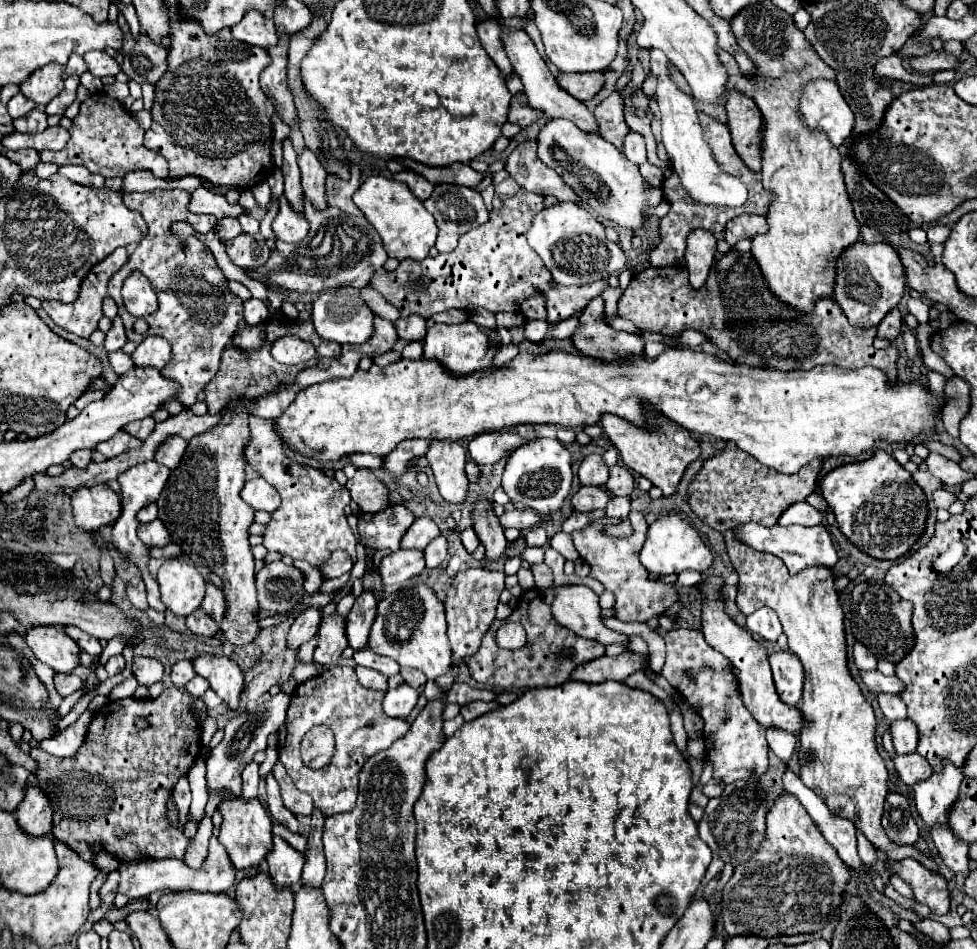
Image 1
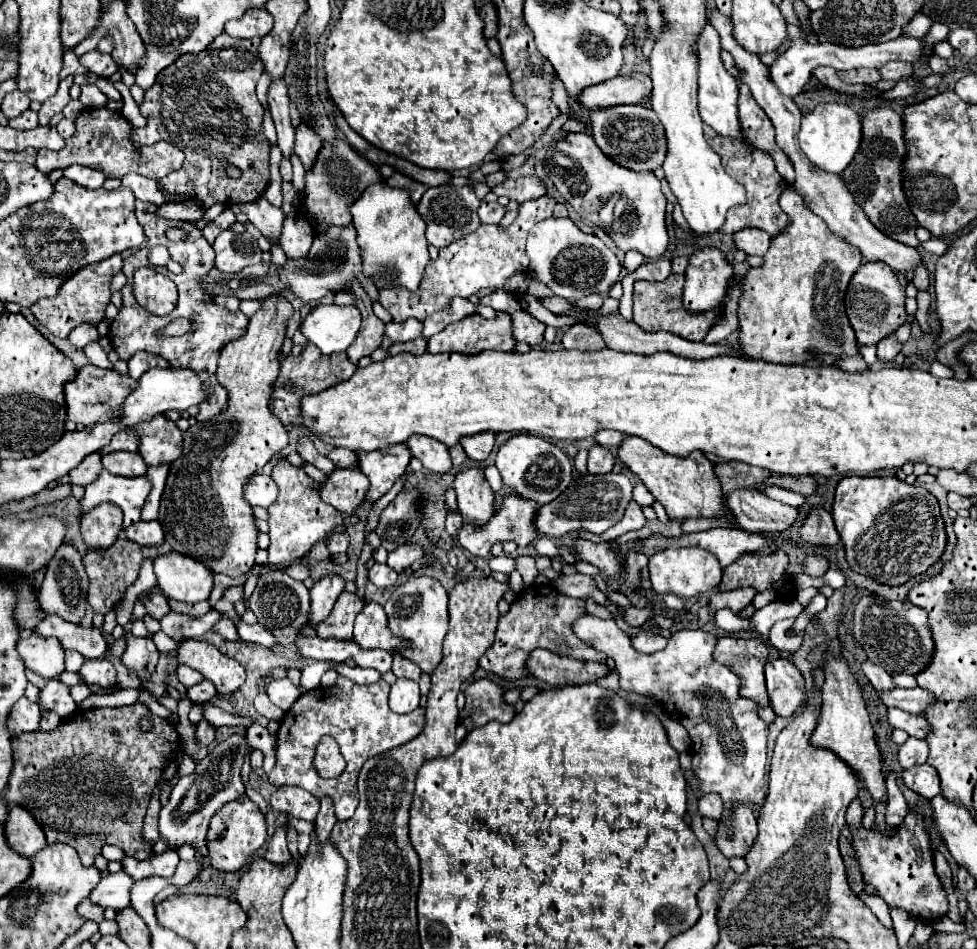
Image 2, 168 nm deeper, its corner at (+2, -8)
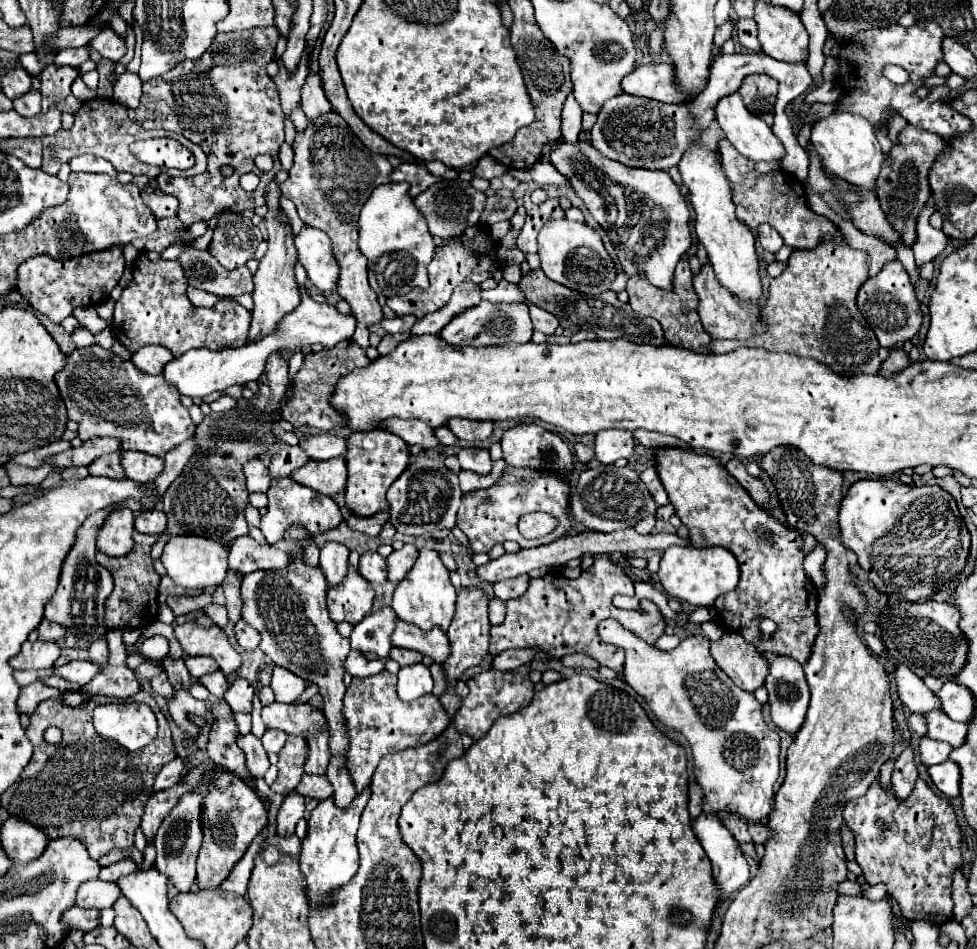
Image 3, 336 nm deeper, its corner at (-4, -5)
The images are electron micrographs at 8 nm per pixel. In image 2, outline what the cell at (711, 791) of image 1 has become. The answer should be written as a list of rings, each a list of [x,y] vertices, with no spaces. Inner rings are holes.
[[[704,795],[698,801],[698,811],[702,817],[718,821],[722,817],[722,799],[720,795]]]

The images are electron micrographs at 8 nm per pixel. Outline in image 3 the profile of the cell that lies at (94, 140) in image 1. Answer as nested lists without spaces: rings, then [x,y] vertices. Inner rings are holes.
[[[96,98],[96,100],[88,100],[80,106],[80,110],[74,114],[74,126],[70,130],[58,130],[56,136],[44,136],[42,138],[42,156],[44,156],[44,162],[42,162],[42,170],[48,172],[48,174],[56,174],[60,170],[62,164],[70,162],[74,156],[78,154],[94,154],[94,156],[100,156],[108,162],[112,162],[112,166],[118,170],[118,172],[130,172],[130,174],[146,174],[150,178],[156,178],[162,170],[158,166],[148,166],[140,160],[136,160],[128,146],[130,142],[136,142],[136,140],[146,140],[146,138],[174,138],[178,140],[180,144],[184,144],[186,148],[190,148],[194,152],[194,158],[196,158],[196,164],[186,170],[186,172],[176,172],[178,176],[194,176],[194,174],[200,174],[206,170],[206,154],[202,152],[200,146],[184,140],[182,136],[174,134],[174,132],[168,132],[168,130],[144,130],[140,128],[136,122],[132,122],[128,118],[128,108],[122,106],[120,102],[116,100],[106,100],[106,98]]]

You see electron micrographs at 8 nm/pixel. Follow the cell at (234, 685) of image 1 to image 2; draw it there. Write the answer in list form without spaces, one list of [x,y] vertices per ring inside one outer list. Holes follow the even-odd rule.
[[[182,641],[178,647],[178,661],[182,665],[190,665],[192,669],[200,671],[206,679],[210,679],[220,695],[238,691],[246,679],[244,667],[236,659],[230,659],[228,655],[220,653],[208,641]]]

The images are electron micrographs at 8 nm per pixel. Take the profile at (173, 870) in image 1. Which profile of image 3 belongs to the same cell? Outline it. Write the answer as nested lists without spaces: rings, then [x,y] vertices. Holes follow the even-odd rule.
[[[88,880],[78,888],[76,906],[80,908],[112,908],[120,896],[120,888],[116,882],[102,882],[102,880]]]

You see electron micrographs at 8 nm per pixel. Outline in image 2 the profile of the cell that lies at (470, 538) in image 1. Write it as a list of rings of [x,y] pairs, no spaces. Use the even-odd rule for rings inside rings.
[[[516,493],[504,495],[500,509],[490,517],[490,521],[486,525],[482,525],[482,527],[472,525],[472,523],[464,523],[460,533],[458,533],[458,541],[460,541],[460,545],[464,549],[468,549],[476,557],[490,555],[490,547],[494,543],[502,543],[502,541],[514,541],[518,547],[528,547],[534,539],[540,537],[540,533],[534,527],[536,513],[538,513],[538,503],[536,501],[524,499],[524,497],[516,495]]]

